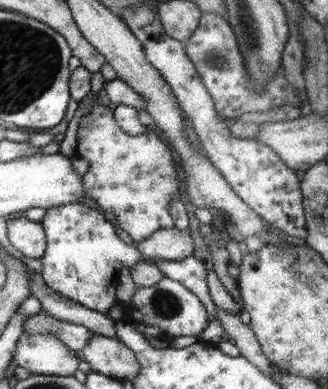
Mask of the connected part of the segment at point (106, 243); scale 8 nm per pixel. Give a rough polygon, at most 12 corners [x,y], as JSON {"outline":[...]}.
{"outline":[[87,203],[40,225],[45,284],[91,310],[118,303],[124,267],[148,261]]}

